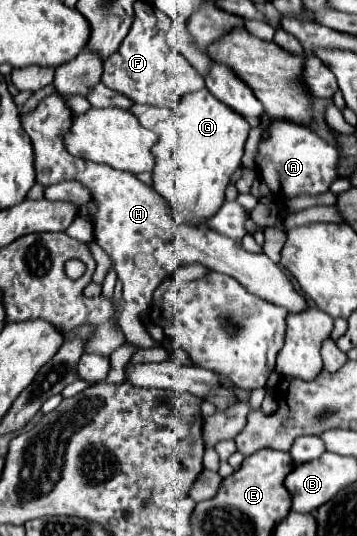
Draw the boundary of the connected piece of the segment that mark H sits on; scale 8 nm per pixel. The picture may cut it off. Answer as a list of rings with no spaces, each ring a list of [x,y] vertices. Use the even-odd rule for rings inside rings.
[[[51,94],[47,98],[43,98],[37,108],[21,118],[25,132],[29,134],[31,142],[33,142],[33,150],[35,150],[35,170],[37,170],[37,180],[45,186],[63,182],[63,180],[79,180],[81,184],[85,184],[87,188],[91,188],[93,200],[99,206],[97,212],[97,224],[95,224],[95,242],[99,242],[99,246],[103,246],[103,250],[113,258],[115,264],[115,272],[117,278],[123,282],[123,298],[125,298],[125,306],[123,312],[119,316],[119,326],[127,338],[129,344],[137,346],[137,348],[153,348],[153,346],[161,346],[157,344],[147,330],[143,328],[143,324],[139,322],[139,314],[151,304],[151,296],[155,292],[155,288],[169,278],[179,266],[183,264],[191,264],[191,262],[201,262],[207,268],[215,270],[215,272],[223,272],[227,276],[233,276],[237,282],[241,282],[249,292],[265,298],[267,302],[275,302],[285,306],[289,312],[299,312],[305,310],[305,298],[295,292],[295,288],[291,286],[289,278],[281,272],[281,268],[265,254],[249,254],[243,250],[241,246],[241,236],[245,236],[245,220],[247,214],[243,210],[243,206],[239,206],[237,202],[225,202],[219,210],[219,214],[215,214],[211,220],[207,220],[207,226],[199,226],[199,228],[179,228],[175,226],[175,222],[171,222],[171,214],[167,210],[167,206],[163,206],[163,200],[159,198],[159,194],[155,194],[155,190],[151,190],[151,186],[139,182],[133,174],[129,172],[121,172],[115,170],[111,166],[103,166],[103,164],[95,164],[95,162],[87,162],[83,158],[75,158],[71,154],[67,154],[65,146],[63,146],[63,134],[65,130],[69,130],[71,126],[71,110],[67,110],[65,102],[61,100],[59,94]]]

